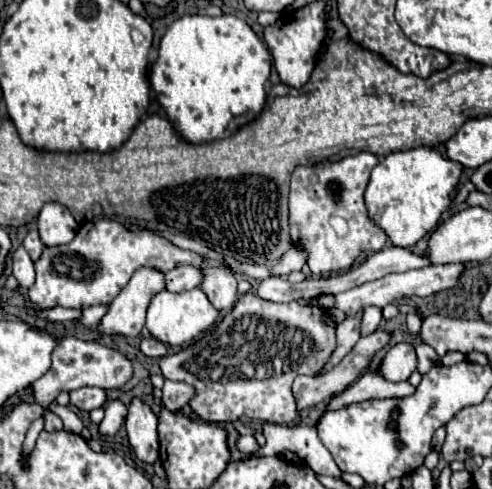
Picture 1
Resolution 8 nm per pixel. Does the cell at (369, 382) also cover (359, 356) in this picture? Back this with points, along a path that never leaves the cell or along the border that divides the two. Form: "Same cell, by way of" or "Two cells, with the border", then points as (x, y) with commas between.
Two cells, with the border (333, 396), (336, 393), (341, 393), (342, 391), (348, 389), (348, 387), (350, 387), (352, 383), (355, 383), (371, 366), (373, 366)

